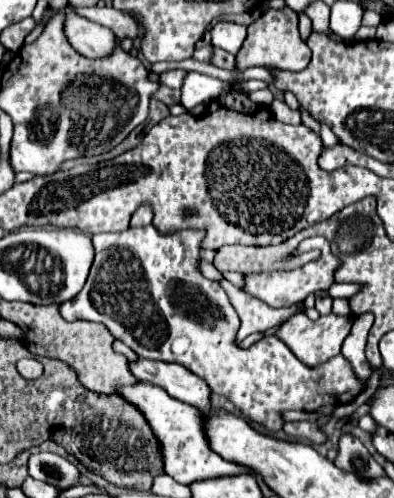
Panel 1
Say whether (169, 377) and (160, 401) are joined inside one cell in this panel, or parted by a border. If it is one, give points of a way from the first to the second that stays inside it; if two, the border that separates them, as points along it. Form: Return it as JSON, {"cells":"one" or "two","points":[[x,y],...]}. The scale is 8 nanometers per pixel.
{"cells":"two","points":[[139,381],[159,386],[168,392],[172,398],[176,398],[176,400],[180,400],[184,404],[200,408],[200,410],[208,411]]}

